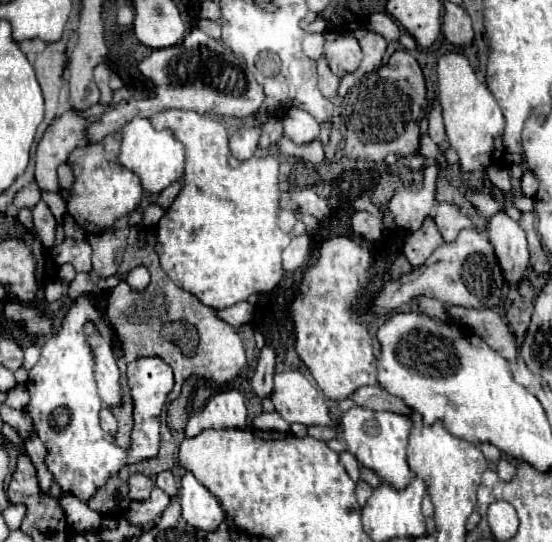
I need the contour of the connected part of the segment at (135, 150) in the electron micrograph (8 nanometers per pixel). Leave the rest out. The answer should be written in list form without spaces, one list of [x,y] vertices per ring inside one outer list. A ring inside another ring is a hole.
[[[134,118],[122,128],[122,146],[120,146],[120,166],[136,172],[140,176],[142,188],[150,194],[158,194],[176,180],[184,176],[184,146],[174,140],[170,130],[154,130],[148,118]]]

